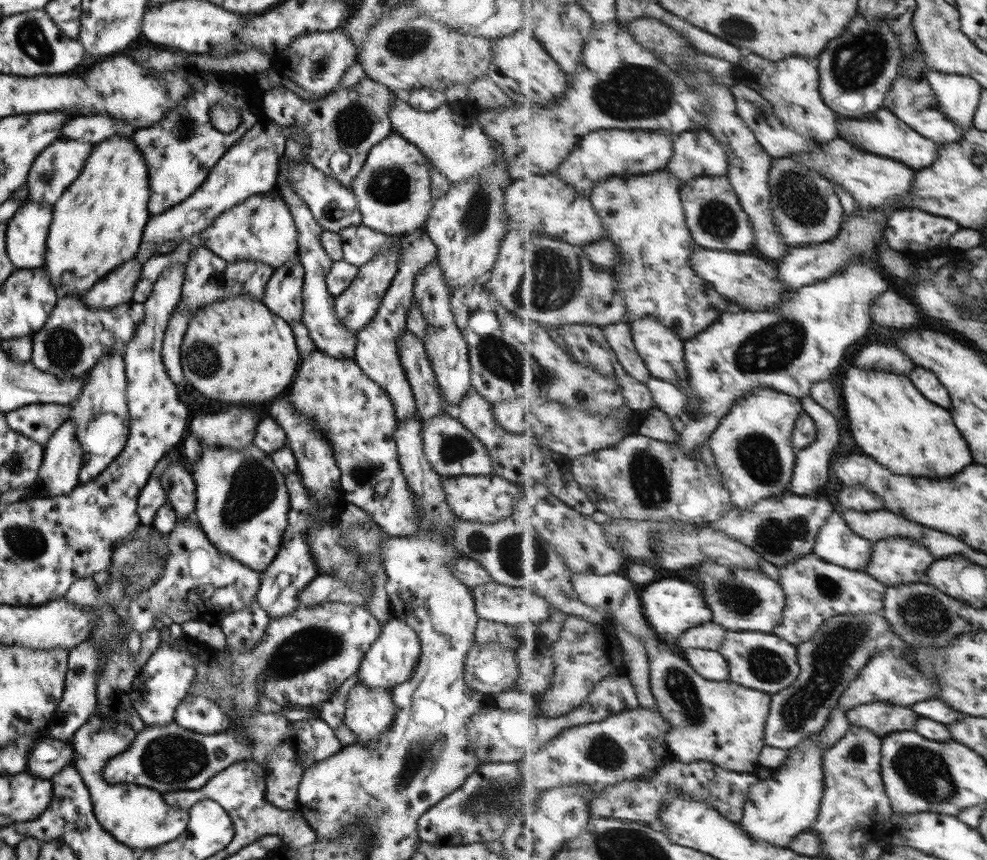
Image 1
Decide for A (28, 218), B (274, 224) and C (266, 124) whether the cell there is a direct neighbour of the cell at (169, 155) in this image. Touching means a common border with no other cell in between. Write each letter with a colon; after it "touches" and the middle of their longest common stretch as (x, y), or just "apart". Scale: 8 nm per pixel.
A: apart
B: apart
C: touches (208, 170)

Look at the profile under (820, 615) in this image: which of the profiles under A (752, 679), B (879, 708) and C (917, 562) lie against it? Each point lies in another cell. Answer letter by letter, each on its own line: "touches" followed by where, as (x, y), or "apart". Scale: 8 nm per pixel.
A: touches (785, 639)
B: apart
C: touches (875, 578)

